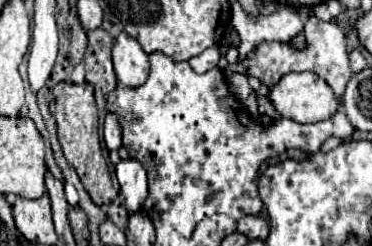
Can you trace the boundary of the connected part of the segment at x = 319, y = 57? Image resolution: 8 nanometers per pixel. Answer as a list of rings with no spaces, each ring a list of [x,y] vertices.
[[[309,17],[305,23],[305,49],[297,49],[291,43],[283,43],[283,41],[263,41],[259,43],[245,59],[243,59],[243,67],[247,71],[247,75],[257,77],[263,85],[273,87],[279,83],[279,79],[291,71],[315,71],[317,75],[321,75],[337,93],[337,97],[341,97],[345,93],[345,85],[351,79],[351,69],[349,69],[349,57],[347,57],[347,41],[345,41],[345,33],[339,25],[335,25],[333,21],[321,21],[317,17]]]

